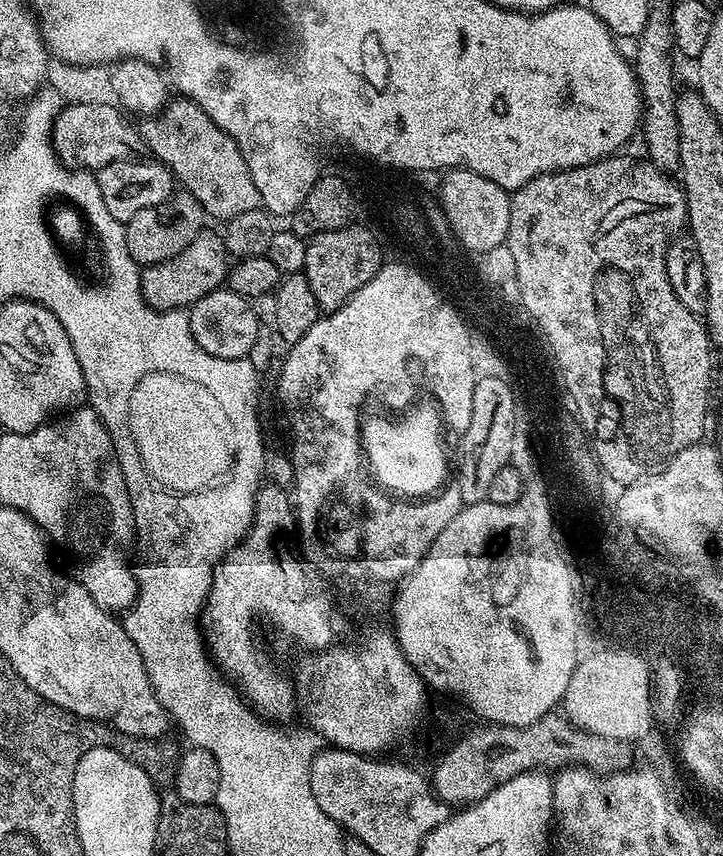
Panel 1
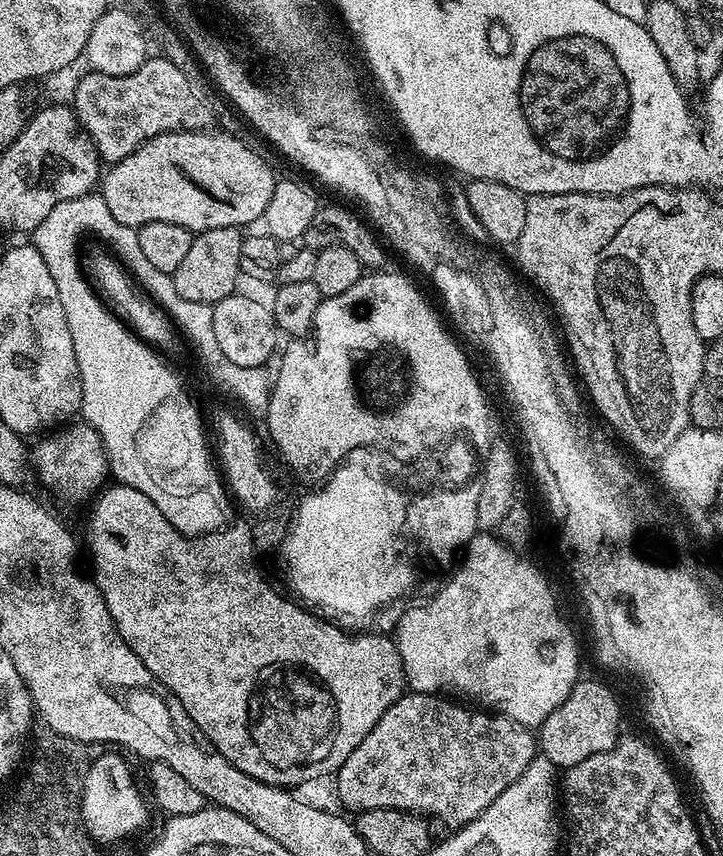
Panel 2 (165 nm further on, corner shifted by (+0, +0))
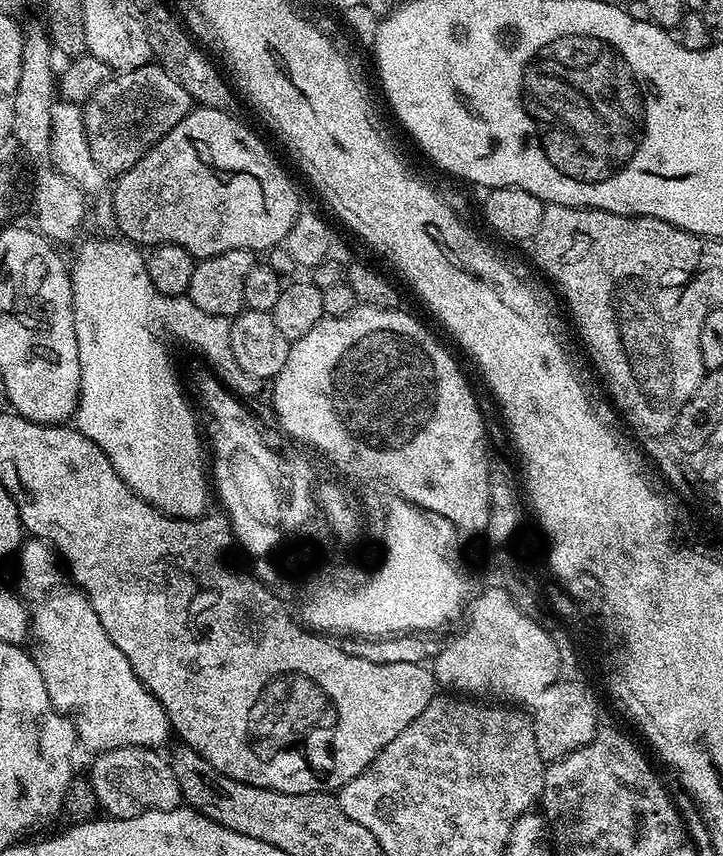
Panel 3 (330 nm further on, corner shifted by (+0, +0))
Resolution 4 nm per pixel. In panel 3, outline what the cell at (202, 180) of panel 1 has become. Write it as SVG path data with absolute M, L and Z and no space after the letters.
M150 62L133 72L122 72L113 75L83 105L84 125L86 126L86 142L90 142L90 155L94 158L94 166L102 170L109 178L119 178L123 172L130 170L138 159L138 153L143 154L153 144L163 138L186 114L191 112L194 103L190 94L186 92L174 79L170 78L156 62Z

